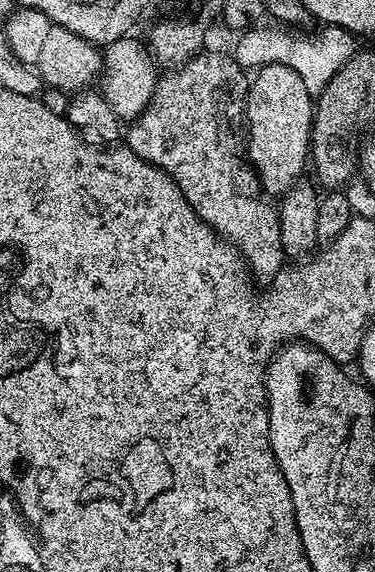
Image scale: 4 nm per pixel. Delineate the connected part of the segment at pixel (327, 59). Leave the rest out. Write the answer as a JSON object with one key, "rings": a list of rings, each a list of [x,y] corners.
{"rings":[[[260,24],[243,31],[232,49],[234,60],[244,70],[257,70],[264,65],[278,64],[295,70],[304,81],[312,98],[324,91],[328,82],[358,51],[357,37],[334,25],[325,25],[316,31],[296,29],[283,24]]]}

